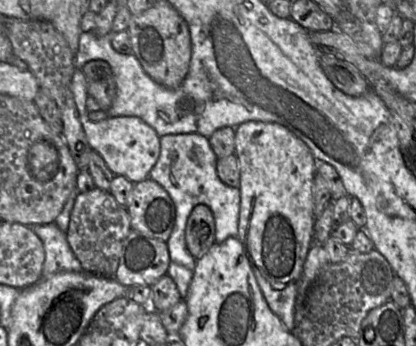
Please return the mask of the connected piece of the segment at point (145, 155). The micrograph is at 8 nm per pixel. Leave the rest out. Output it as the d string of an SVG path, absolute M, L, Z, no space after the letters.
M77 68L72 77L71 89L87 141L98 152L114 175L124 176L133 183L149 178L149 173L160 155L160 136L142 119L135 116L108 117L94 123L88 118L86 101L89 96L87 81L82 69Z

